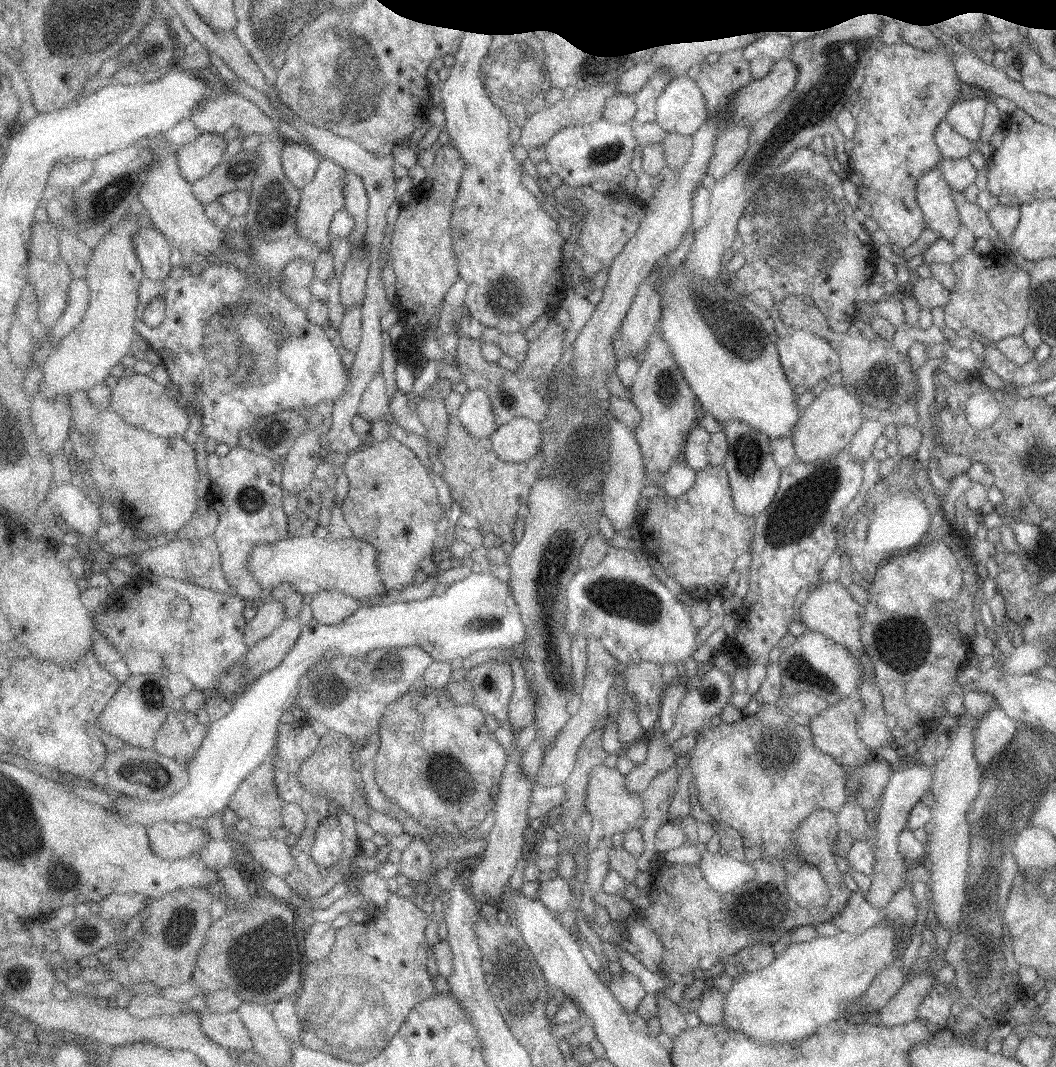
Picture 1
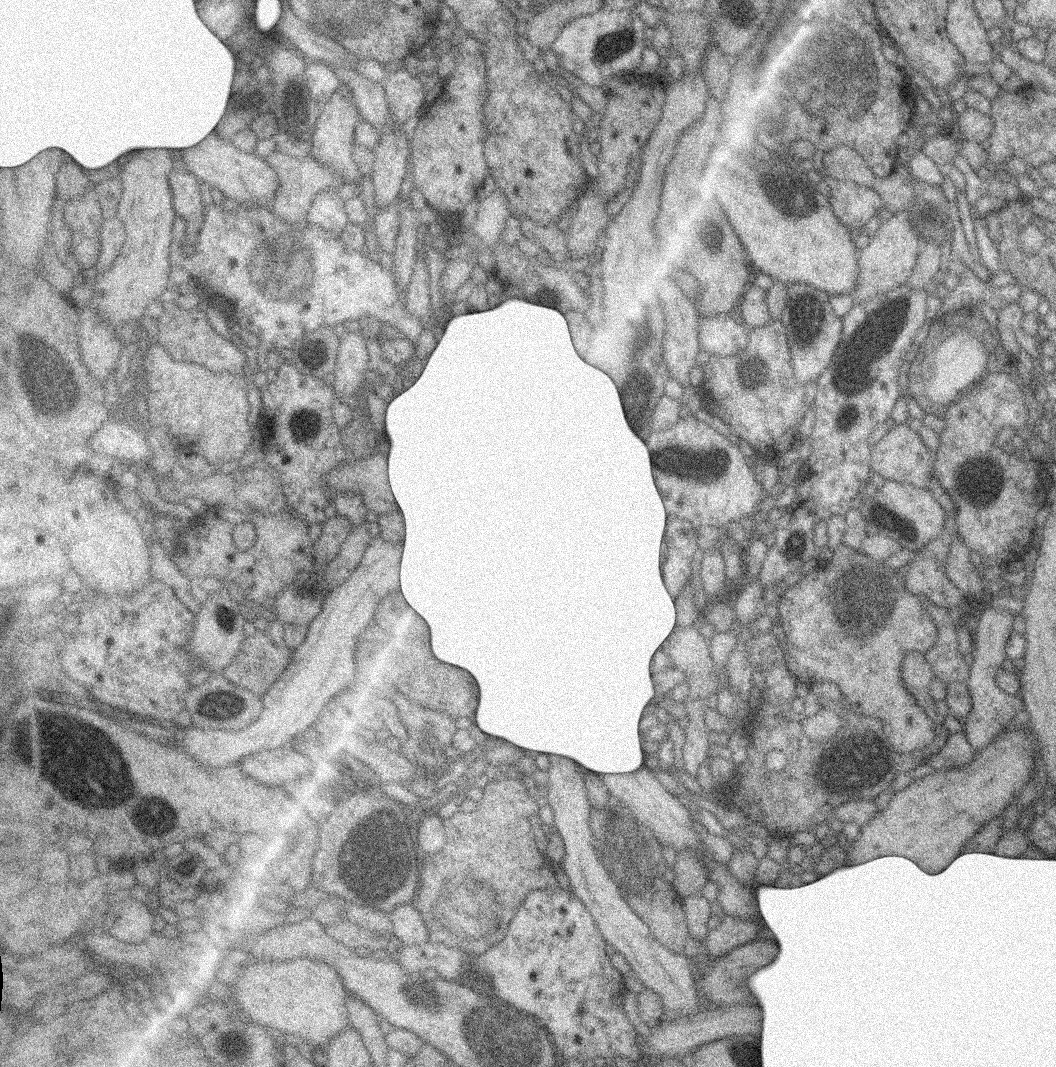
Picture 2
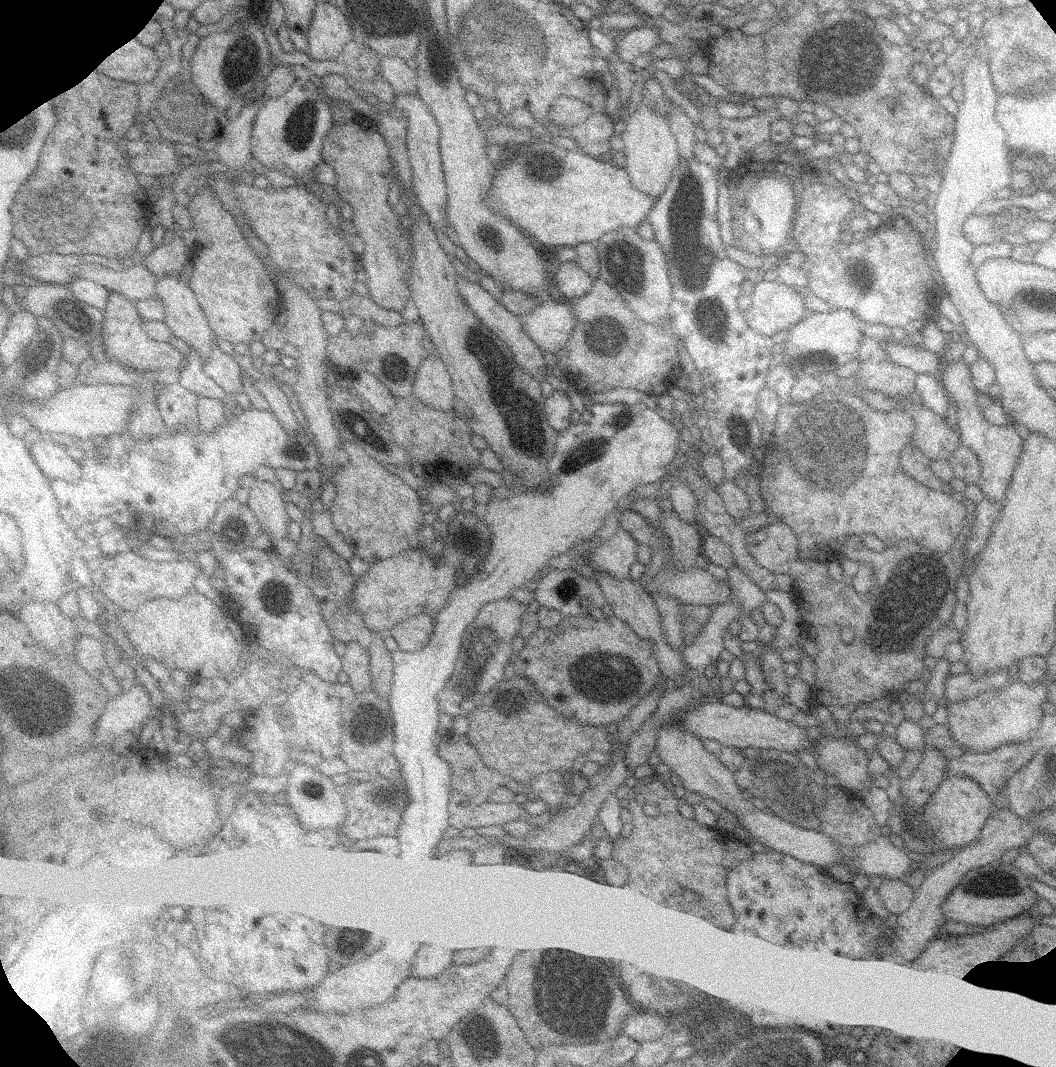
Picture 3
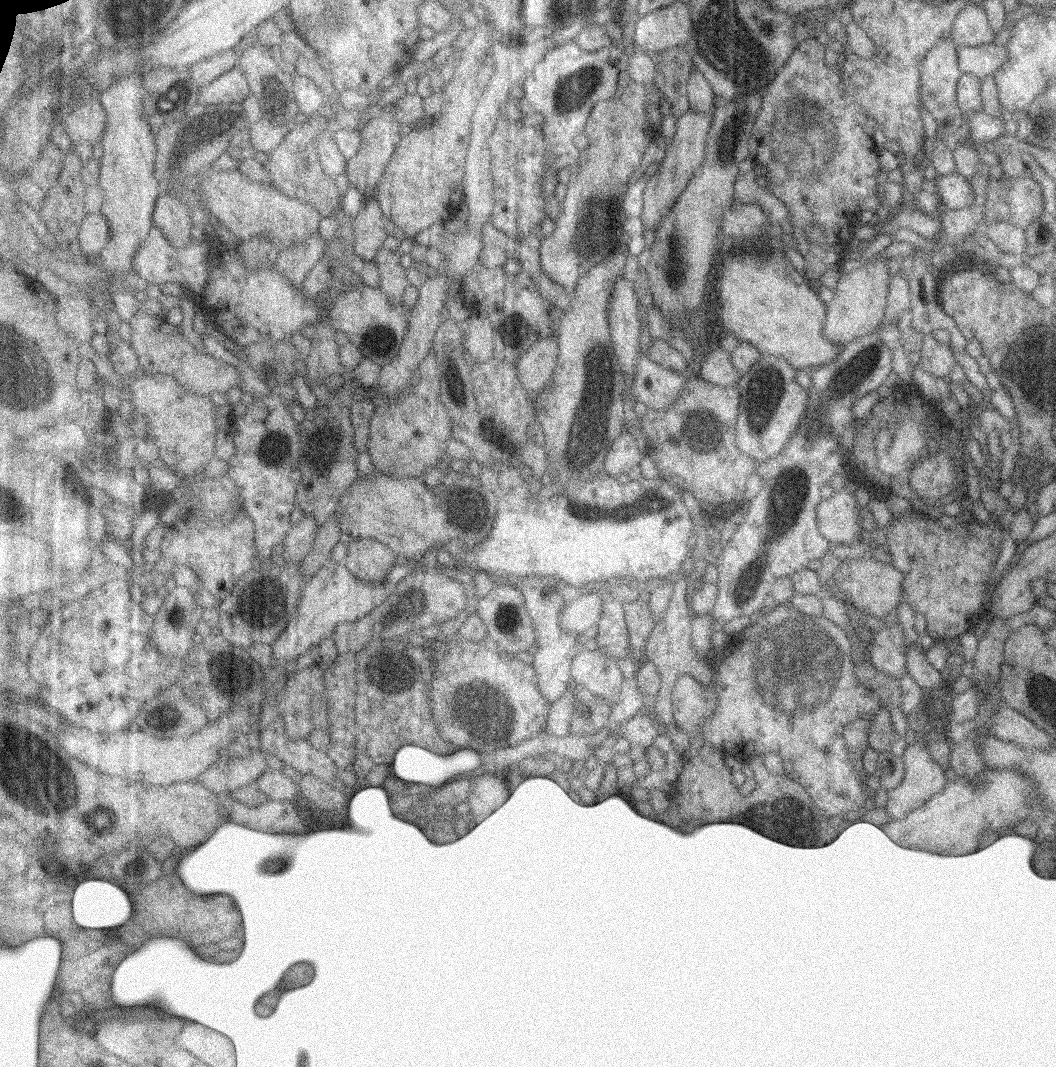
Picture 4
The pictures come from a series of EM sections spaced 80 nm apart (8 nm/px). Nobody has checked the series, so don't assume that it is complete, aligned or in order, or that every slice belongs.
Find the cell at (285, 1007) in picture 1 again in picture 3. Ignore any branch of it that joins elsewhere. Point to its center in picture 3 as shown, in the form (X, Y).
(644, 1026)

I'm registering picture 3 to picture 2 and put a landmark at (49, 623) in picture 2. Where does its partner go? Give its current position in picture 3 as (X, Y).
(170, 946)

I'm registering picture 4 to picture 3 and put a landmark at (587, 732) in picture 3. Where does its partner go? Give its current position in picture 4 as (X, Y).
(432, 744)

